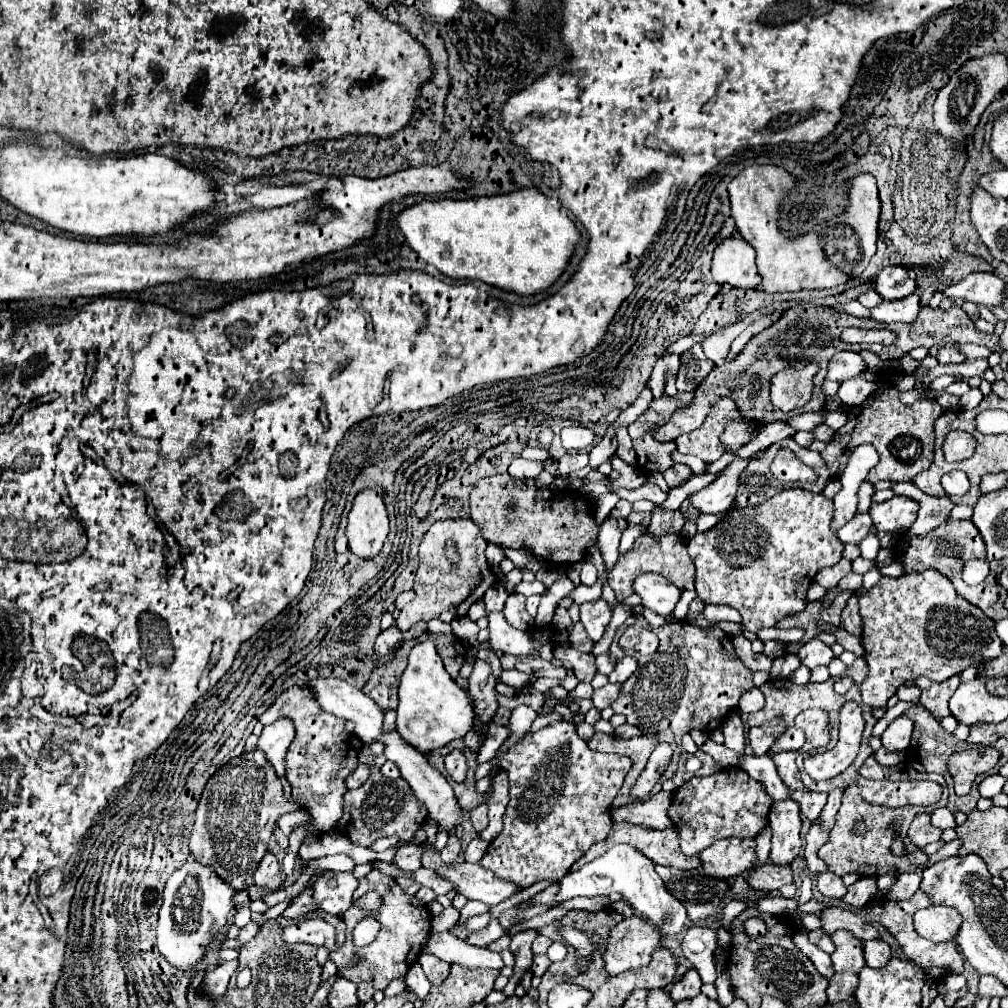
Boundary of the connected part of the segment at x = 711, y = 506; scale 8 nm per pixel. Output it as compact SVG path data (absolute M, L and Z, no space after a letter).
M734 460L730 462L722 474L716 478L716 482L712 482L708 488L700 490L698 494L692 494L688 498L688 502L702 514L722 514L726 512L736 496L738 490L738 474L740 470L744 470L744 466L748 464L748 460Z

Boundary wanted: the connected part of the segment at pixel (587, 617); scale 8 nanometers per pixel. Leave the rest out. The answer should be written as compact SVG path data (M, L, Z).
M604 598L580 604L580 622L589 638L602 638L612 618L612 608Z

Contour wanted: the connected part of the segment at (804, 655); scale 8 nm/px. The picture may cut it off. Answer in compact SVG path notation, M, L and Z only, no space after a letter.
M810 640L808 644L804 644L798 652L798 658L802 660L804 666L808 666L810 670L816 666L828 666L834 658L832 648L828 644L824 644L822 640Z

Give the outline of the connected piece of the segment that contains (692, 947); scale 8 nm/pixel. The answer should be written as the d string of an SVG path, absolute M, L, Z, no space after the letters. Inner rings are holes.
M692 926L684 932L682 952L694 968L698 970L704 984L712 984L716 980L716 968L712 962L712 954L716 950L716 932L706 926Z

